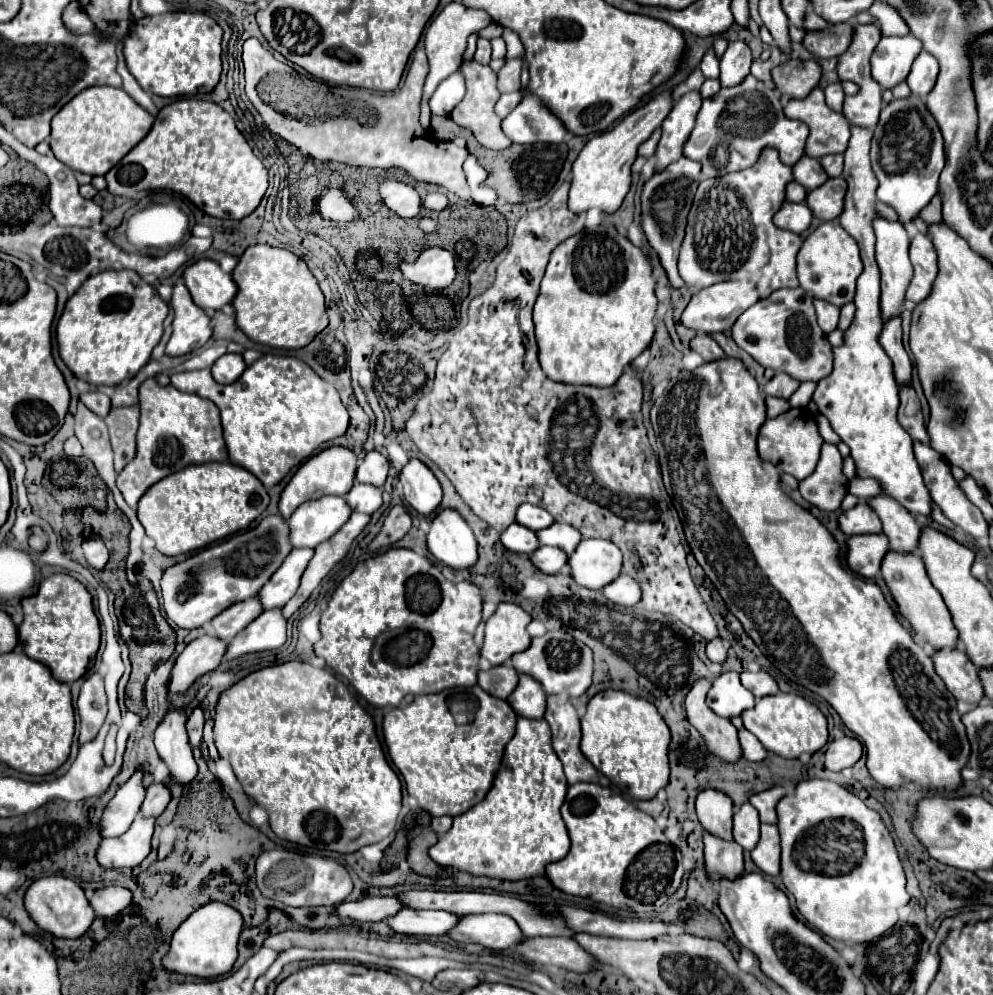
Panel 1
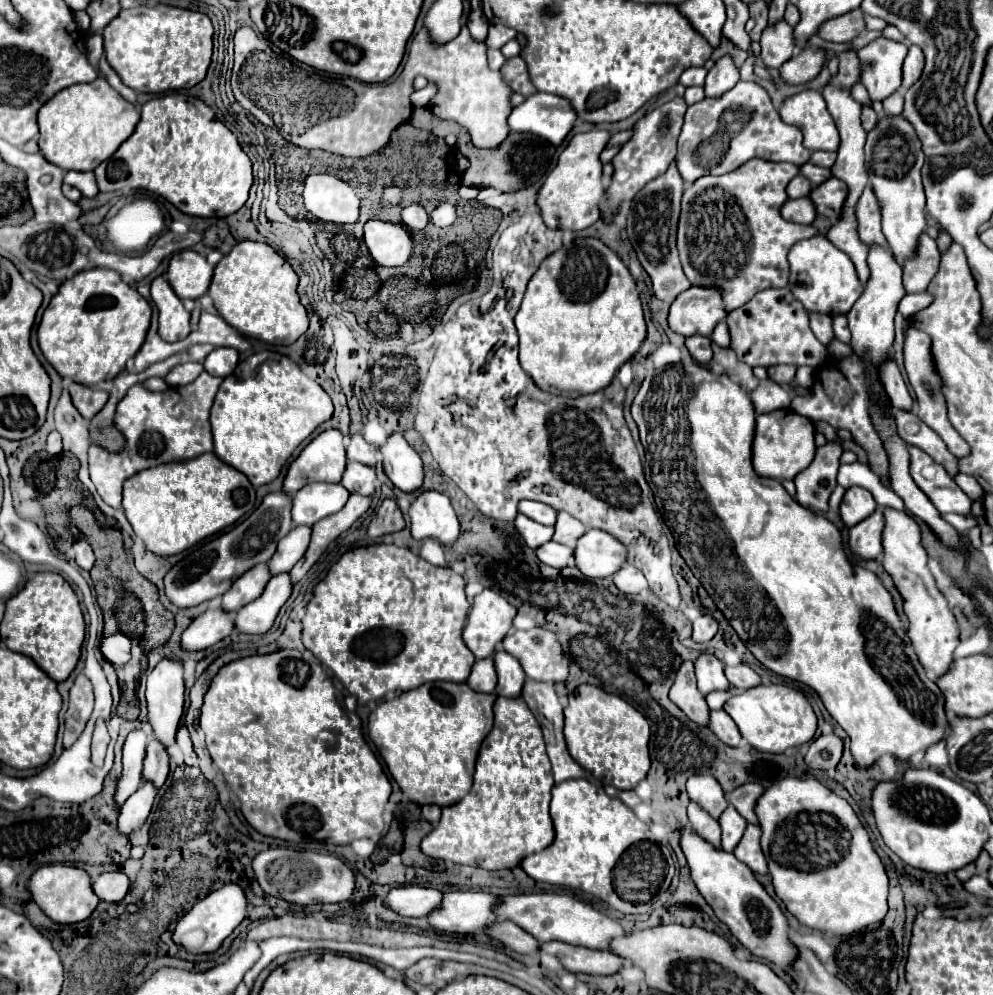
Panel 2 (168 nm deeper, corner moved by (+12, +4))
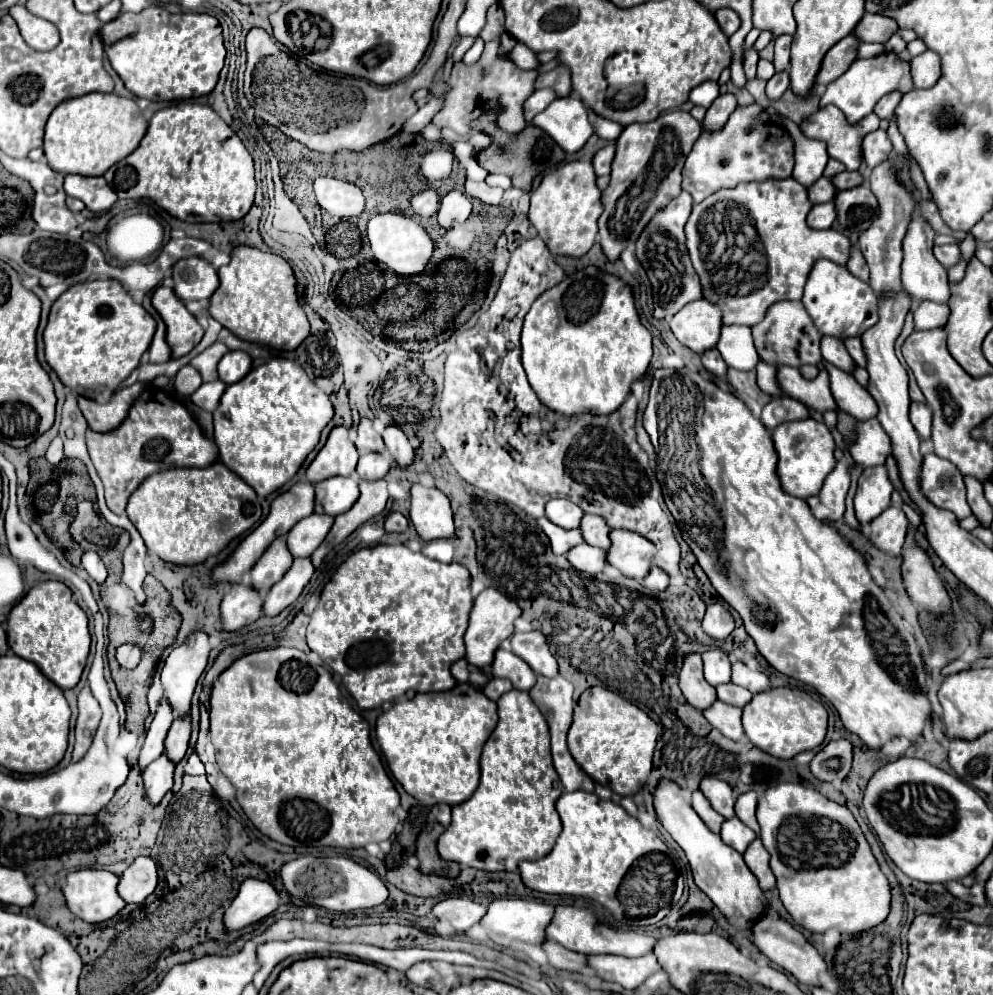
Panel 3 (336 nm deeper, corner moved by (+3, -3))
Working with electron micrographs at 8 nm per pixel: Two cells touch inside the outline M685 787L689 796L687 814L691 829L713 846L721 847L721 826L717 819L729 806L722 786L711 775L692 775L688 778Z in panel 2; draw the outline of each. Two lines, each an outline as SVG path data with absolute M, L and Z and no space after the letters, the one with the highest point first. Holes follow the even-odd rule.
M692 775L685 787L689 800L703 806L703 810L709 812L712 818L718 819L729 806L722 786L711 775Z
M689 800L687 809L691 829L713 846L721 847L721 826L718 820L712 818L709 812L703 810L703 806L699 806L693 800Z

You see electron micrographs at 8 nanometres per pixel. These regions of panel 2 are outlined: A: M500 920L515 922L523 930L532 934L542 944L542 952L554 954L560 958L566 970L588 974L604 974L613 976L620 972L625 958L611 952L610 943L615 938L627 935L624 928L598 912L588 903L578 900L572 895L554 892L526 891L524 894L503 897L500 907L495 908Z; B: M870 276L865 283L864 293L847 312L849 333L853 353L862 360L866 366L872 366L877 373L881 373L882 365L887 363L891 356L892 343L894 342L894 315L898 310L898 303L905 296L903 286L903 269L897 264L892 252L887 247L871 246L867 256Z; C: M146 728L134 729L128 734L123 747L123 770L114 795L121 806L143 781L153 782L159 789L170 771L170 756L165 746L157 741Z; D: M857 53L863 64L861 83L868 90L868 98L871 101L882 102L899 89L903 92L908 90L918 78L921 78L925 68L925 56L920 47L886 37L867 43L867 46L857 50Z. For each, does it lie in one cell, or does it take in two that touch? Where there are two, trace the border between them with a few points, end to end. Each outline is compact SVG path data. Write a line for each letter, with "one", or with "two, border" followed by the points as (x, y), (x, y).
A: two, border (542, 944), (546, 941), (556, 940), (574, 945), (584, 945), (589, 948), (610, 950)
B: one
C: two, border (150, 735), (142, 762), (141, 773), (143, 780)
D: two, border (909, 44), (902, 62), (901, 88)

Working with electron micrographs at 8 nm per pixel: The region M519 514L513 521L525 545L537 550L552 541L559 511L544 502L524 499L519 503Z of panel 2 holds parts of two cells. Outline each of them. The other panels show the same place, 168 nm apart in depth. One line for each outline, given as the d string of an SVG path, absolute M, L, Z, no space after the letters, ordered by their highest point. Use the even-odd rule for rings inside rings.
M524 499L519 503L519 513L544 526L555 526L559 511L544 502Z
M521 513L514 519L513 526L515 526L517 533L520 533L525 545L534 551L545 542L552 541L555 531L555 526L544 526L544 524L539 524Z

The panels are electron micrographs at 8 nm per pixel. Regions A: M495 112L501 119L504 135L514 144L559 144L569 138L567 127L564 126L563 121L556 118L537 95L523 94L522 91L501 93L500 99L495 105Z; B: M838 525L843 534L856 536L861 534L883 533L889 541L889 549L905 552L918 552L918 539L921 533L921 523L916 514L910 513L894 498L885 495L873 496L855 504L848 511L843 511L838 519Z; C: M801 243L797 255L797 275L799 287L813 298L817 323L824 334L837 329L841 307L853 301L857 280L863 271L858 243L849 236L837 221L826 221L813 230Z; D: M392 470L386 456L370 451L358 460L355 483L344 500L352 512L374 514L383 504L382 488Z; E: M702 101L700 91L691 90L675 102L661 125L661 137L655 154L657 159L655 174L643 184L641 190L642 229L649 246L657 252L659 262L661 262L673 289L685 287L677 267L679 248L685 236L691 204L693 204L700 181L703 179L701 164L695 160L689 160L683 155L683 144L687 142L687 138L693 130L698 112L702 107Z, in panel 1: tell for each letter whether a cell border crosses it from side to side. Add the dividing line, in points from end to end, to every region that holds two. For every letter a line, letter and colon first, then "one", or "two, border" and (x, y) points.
A: two, border (524, 94), (519, 102), (501, 119)
B: two, border (865, 501), (879, 519), (883, 532)
C: two, border (813, 299), (821, 297), (840, 307)
D: two, border (355, 483), (368, 482), (381, 489)
E: two, border (683, 155), (664, 169), (655, 171)

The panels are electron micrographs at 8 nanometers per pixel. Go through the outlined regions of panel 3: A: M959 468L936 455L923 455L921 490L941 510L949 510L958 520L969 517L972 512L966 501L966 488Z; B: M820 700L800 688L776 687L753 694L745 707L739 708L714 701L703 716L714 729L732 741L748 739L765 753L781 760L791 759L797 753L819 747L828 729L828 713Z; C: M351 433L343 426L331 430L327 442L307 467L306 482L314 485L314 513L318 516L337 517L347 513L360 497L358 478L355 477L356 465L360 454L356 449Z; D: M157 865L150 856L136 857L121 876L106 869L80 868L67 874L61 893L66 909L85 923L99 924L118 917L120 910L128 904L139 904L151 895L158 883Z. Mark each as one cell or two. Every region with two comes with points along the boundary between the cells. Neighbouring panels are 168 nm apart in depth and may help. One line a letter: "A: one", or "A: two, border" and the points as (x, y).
A: one
B: two, border (742, 708), (741, 723), (745, 738)
C: two, border (354, 476), (335, 475), (321, 480), (314, 485)
D: two, border (119, 876), (116, 893), (126, 903)

